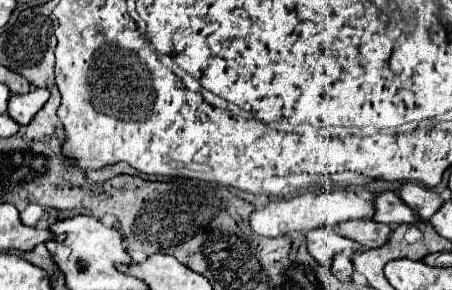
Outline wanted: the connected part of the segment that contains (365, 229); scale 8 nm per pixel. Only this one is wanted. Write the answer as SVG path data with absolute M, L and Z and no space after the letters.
M354 219L354 221L342 221L338 225L338 231L348 239L358 241L362 249L374 249L386 243L390 227L384 223L376 223L372 219Z

